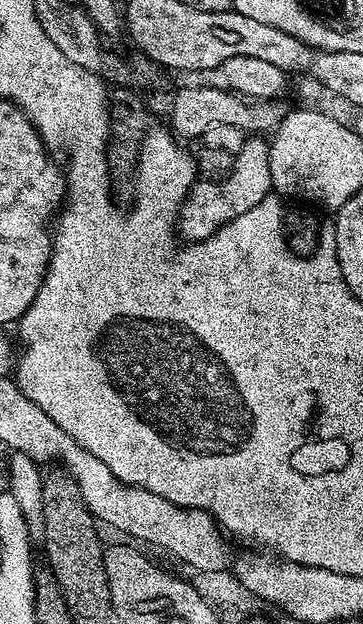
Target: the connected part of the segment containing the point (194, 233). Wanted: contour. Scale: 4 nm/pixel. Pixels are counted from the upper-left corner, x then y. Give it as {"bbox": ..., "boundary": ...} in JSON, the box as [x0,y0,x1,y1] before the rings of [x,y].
{"bbox":[176,136,274,242],"boundary":[[[247,136],[240,151],[233,154],[233,159],[234,165],[231,167],[230,174],[223,181],[198,179],[190,188],[190,193],[184,199],[178,212],[176,226],[183,242],[205,240],[221,226],[244,215],[244,211],[250,211],[252,207],[256,207],[256,203],[260,203],[260,199],[271,196],[274,184],[272,183],[272,167],[270,166],[270,143],[265,136]]]}

